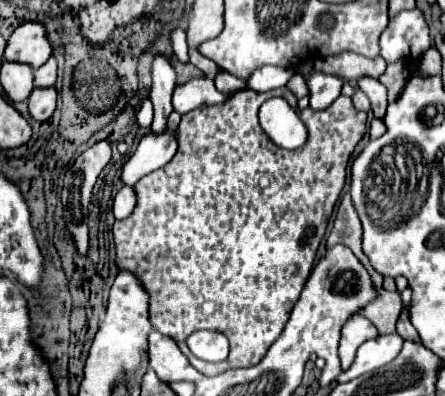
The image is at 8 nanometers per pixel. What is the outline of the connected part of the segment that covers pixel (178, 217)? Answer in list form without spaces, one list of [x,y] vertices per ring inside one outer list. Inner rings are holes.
[[[279,87],[279,89],[273,89],[273,91],[267,91],[267,93],[255,93],[251,89],[241,89],[241,91],[235,91],[229,95],[227,101],[219,103],[219,105],[201,105],[189,113],[185,113],[181,117],[181,123],[175,131],[175,139],[177,139],[177,153],[175,157],[161,169],[145,175],[143,179],[139,179],[135,183],[135,197],[137,197],[137,203],[135,203],[135,209],[133,213],[123,219],[123,221],[115,221],[113,225],[113,237],[115,237],[115,251],[117,251],[117,259],[115,259],[115,265],[117,269],[129,269],[139,281],[141,285],[145,287],[145,291],[149,293],[149,321],[153,325],[153,329],[161,331],[163,335],[169,335],[173,339],[177,339],[179,343],[179,349],[183,351],[183,355],[189,359],[189,363],[205,373],[205,375],[217,375],[217,373],[223,373],[227,369],[233,369],[233,367],[249,367],[249,365],[257,365],[267,349],[273,345],[273,341],[281,335],[287,319],[289,319],[289,313],[293,309],[293,305],[297,303],[301,291],[303,291],[303,283],[307,281],[309,273],[311,273],[311,267],[313,267],[313,261],[315,261],[315,253],[319,249],[319,243],[325,235],[325,229],[327,229],[327,221],[333,213],[333,207],[341,195],[341,189],[345,185],[345,169],[347,169],[347,161],[351,157],[351,153],[355,151],[357,143],[363,139],[365,131],[367,131],[367,113],[363,111],[357,111],[351,103],[349,97],[339,97],[333,101],[333,105],[329,105],[327,109],[323,111],[313,111],[313,109],[303,109],[299,111],[297,109],[297,115],[299,119],[303,119],[305,127],[307,127],[307,141],[303,147],[295,149],[295,151],[289,151],[289,149],[281,149],[277,147],[267,135],[265,131],[259,127],[259,119],[257,119],[257,111],[261,107],[263,101],[267,101],[269,97],[283,97],[291,107],[297,107],[297,97],[287,89],[287,87]],[[197,329],[211,329],[211,331],[219,331],[223,333],[227,339],[229,339],[229,357],[221,363],[205,363],[201,359],[197,359],[189,347],[185,345],[185,339],[189,337],[191,331],[197,331]]]

